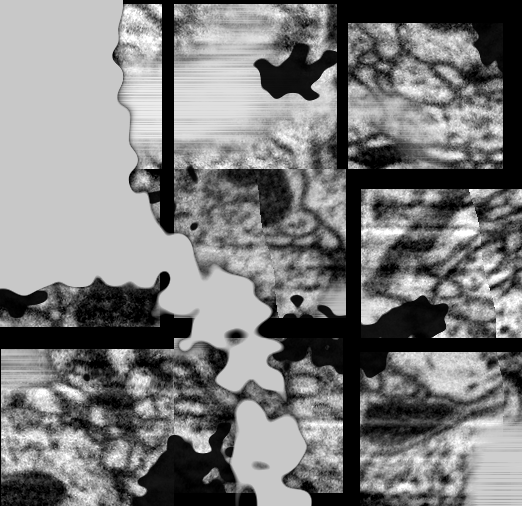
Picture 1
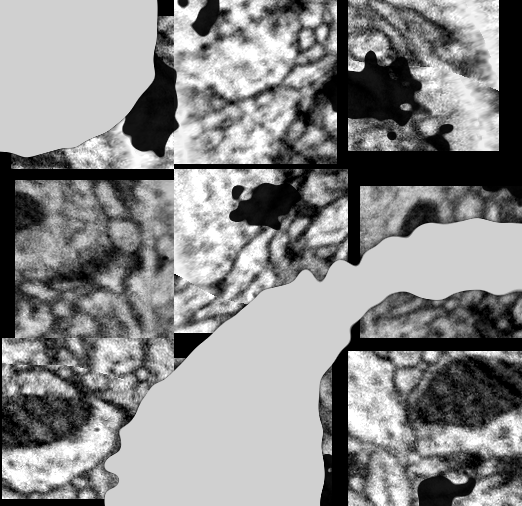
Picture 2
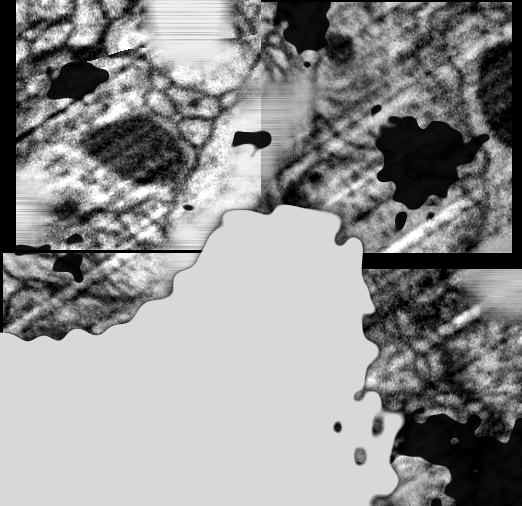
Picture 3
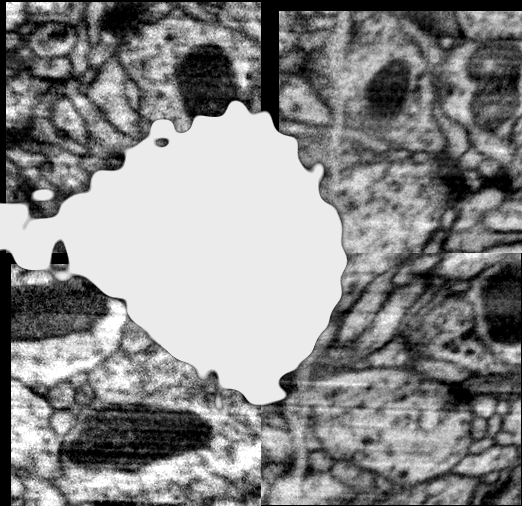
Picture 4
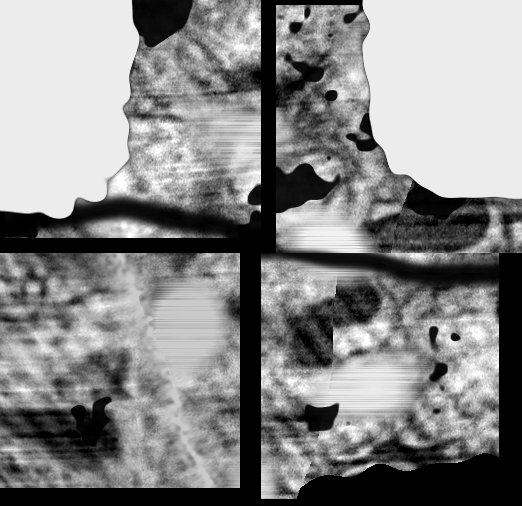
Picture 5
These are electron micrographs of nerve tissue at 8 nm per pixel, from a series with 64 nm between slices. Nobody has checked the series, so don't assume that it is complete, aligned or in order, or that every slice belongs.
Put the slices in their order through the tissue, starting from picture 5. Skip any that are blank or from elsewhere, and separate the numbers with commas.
5, 1, 4, 2, 3

